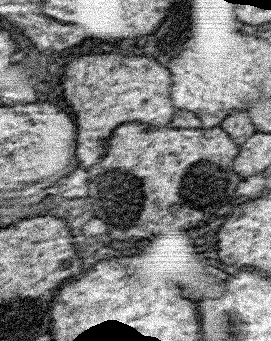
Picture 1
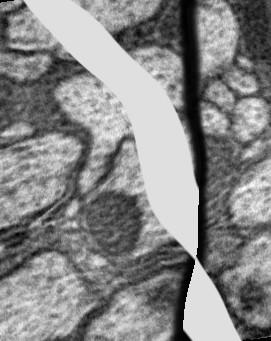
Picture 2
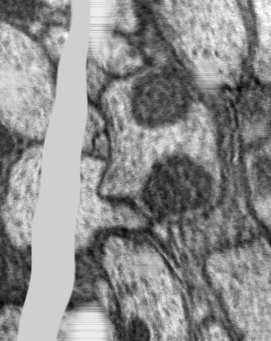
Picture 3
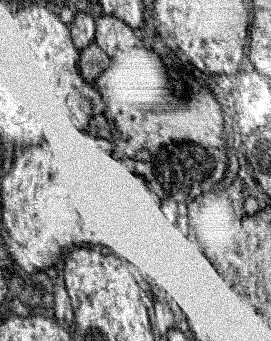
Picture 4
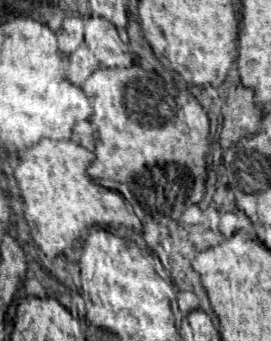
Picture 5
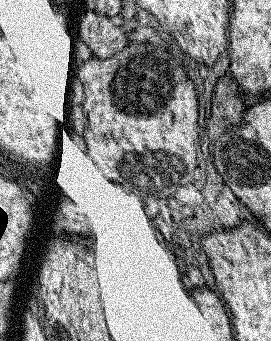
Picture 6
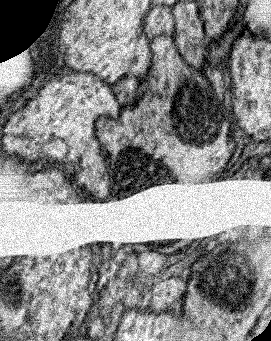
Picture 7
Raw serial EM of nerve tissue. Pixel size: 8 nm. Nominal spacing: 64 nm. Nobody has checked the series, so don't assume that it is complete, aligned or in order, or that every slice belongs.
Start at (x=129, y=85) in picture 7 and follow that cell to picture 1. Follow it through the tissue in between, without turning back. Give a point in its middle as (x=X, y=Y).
(x=185, y=120)

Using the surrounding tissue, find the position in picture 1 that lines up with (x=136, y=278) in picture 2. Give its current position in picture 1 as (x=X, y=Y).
(x=122, y=253)

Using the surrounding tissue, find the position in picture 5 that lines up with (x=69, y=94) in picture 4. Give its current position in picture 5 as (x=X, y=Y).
(x=53, y=103)

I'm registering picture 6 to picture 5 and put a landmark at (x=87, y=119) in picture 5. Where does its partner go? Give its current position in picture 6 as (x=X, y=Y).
(x=80, y=104)

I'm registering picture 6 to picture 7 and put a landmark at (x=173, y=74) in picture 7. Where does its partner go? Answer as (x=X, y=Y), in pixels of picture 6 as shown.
(x=103, y=76)

